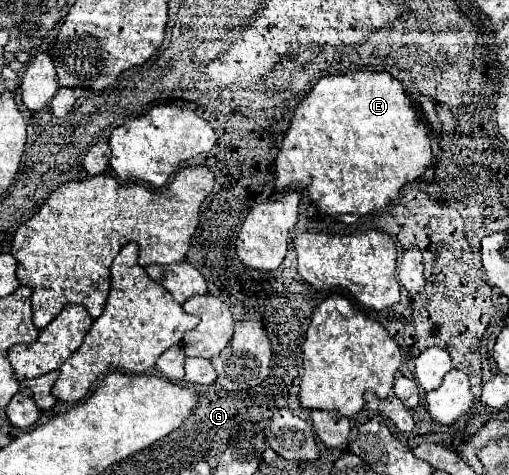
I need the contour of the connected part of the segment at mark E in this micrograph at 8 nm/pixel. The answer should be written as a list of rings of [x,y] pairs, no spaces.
[[[354,70],[354,72],[346,72],[346,74],[328,74],[328,76],[322,76],[314,84],[314,88],[296,106],[296,110],[292,114],[292,120],[290,120],[290,126],[288,126],[288,130],[284,134],[286,134],[286,144],[284,144],[284,148],[280,148],[280,152],[276,156],[276,162],[274,162],[274,190],[282,190],[288,184],[300,182],[300,184],[304,184],[308,188],[310,198],[318,206],[318,210],[322,210],[323,213],[345,224],[354,224],[360,216],[370,214],[372,210],[378,210],[378,208],[386,206],[388,202],[392,202],[398,196],[398,190],[406,182],[412,182],[412,180],[420,178],[426,172],[426,168],[430,168],[434,164],[434,154],[432,154],[432,148],[430,148],[428,128],[426,128],[426,124],[422,124],[418,120],[418,116],[414,112],[414,106],[412,106],[410,98],[404,92],[402,82],[396,80],[396,78],[392,78],[388,72]]]

